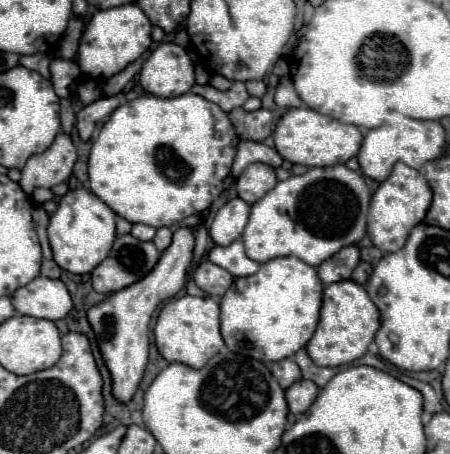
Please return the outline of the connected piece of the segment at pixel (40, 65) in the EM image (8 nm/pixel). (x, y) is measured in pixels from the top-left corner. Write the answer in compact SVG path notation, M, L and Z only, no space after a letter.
M37 53L37 55L23 55L19 57L19 65L23 67L29 67L33 71L37 71L39 75L45 75L45 79L51 79L51 73L49 73L49 55L45 53Z

